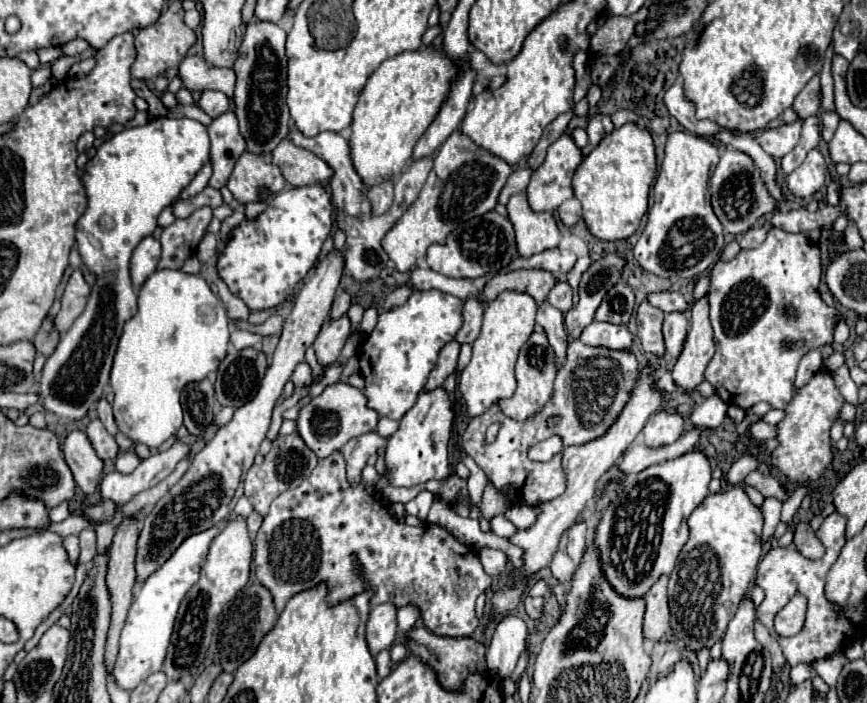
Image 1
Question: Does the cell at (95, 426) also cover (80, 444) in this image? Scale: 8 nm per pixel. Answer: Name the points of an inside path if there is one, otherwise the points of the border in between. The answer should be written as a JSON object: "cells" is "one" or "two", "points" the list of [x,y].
{"cells":"two","points":[[84,429],[98,457],[107,463]]}

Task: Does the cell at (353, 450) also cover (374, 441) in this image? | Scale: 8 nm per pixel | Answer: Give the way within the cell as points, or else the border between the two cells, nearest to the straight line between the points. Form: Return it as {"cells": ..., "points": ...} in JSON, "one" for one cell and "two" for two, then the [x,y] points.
{"cells":"one","points":[[363,449]]}

